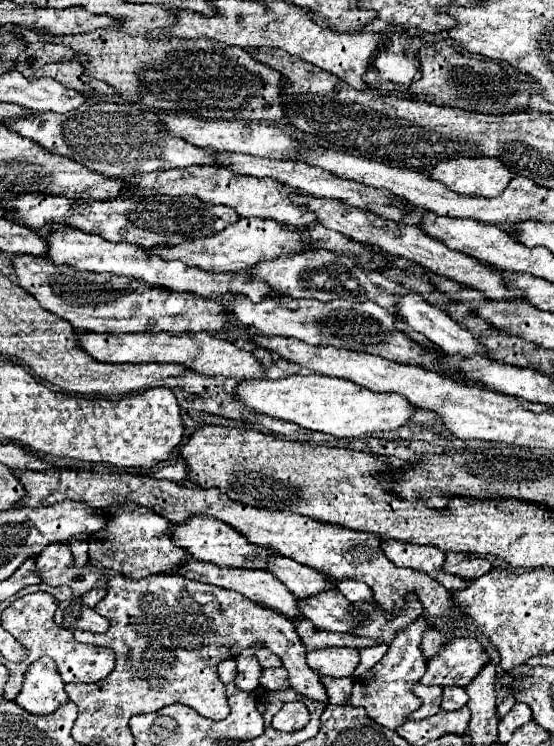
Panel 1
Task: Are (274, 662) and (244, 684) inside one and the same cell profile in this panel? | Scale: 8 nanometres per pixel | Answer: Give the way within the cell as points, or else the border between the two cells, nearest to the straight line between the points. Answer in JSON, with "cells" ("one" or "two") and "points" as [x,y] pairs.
{"cells":"two","points":[[263,669],[262,666],[260,666],[260,663],[258,662],[258,657],[256,656],[256,654],[259,653],[259,651],[264,647]]}

